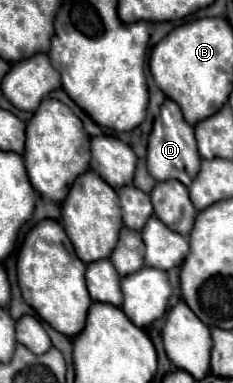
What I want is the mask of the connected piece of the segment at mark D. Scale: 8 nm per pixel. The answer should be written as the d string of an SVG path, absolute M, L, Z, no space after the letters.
M165 99L161 107L161 115L153 123L149 145L147 145L147 169L151 177L155 181L177 179L189 187L189 183L193 181L193 175L197 175L199 171L199 163L201 163L201 157L197 151L193 127L183 119L179 105L171 99Z

